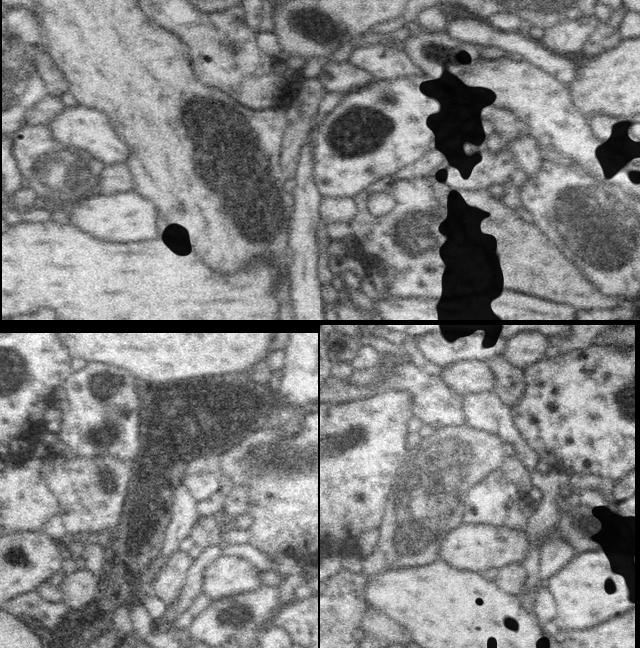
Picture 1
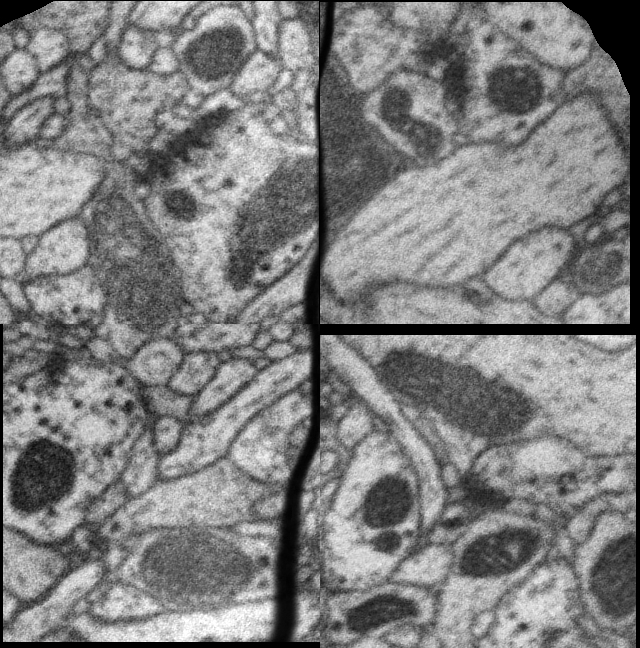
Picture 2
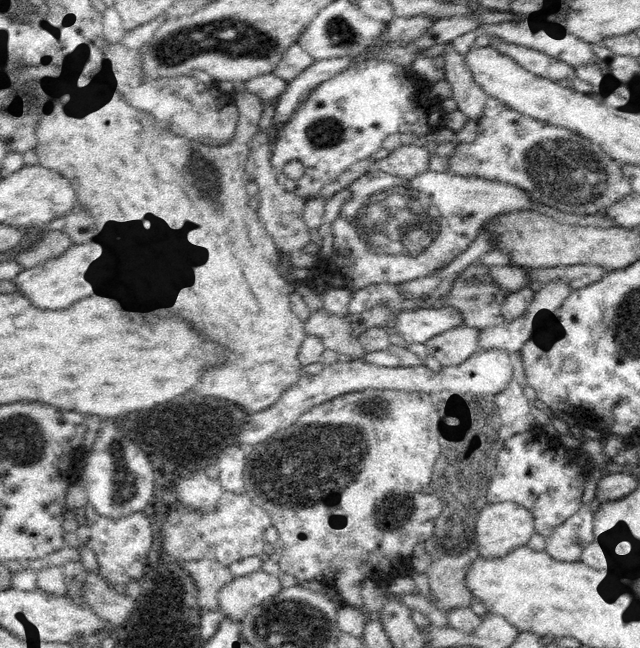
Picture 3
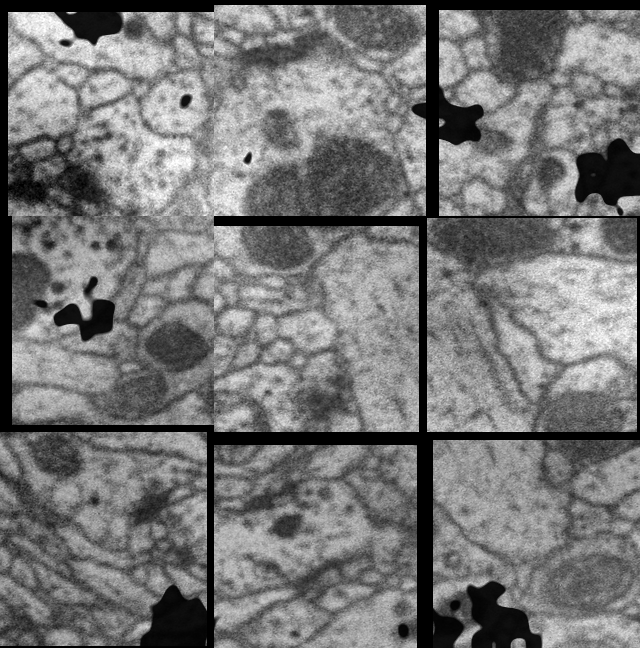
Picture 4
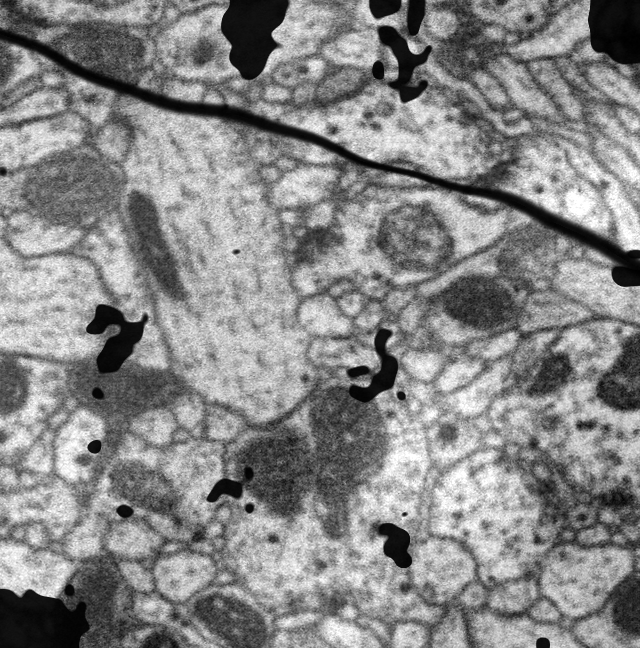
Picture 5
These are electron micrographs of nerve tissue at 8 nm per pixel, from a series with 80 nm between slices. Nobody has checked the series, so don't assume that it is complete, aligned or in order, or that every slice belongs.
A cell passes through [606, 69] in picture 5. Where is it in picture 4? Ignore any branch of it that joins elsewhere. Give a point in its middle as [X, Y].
[21, 598]

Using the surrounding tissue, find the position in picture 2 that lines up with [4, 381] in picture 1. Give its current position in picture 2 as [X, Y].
[510, 86]

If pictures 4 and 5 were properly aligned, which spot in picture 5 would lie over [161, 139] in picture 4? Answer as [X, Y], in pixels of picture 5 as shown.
[464, 534]

